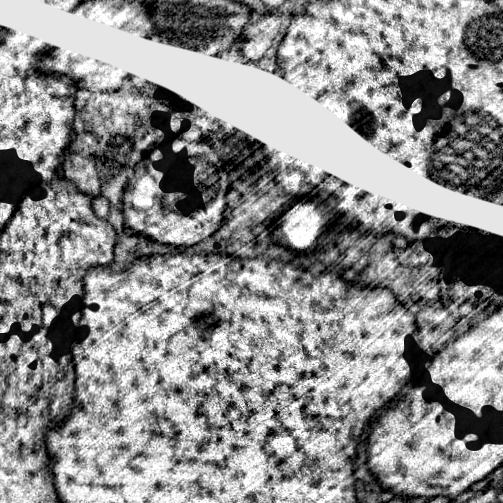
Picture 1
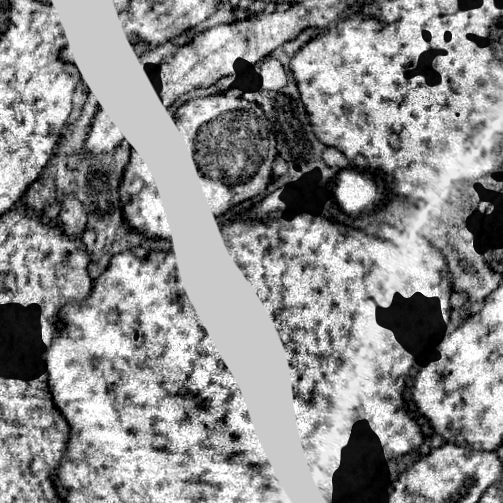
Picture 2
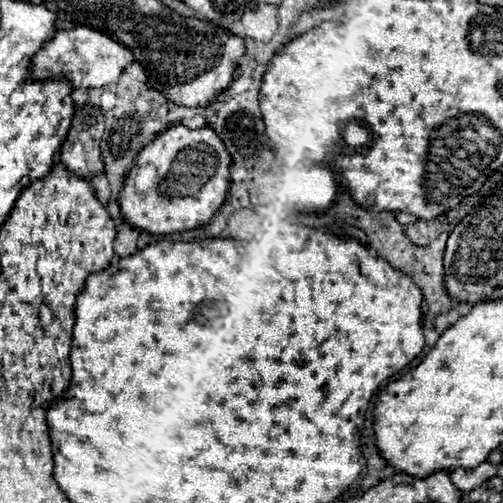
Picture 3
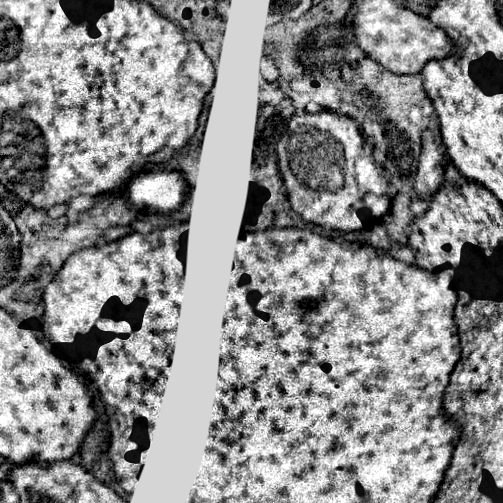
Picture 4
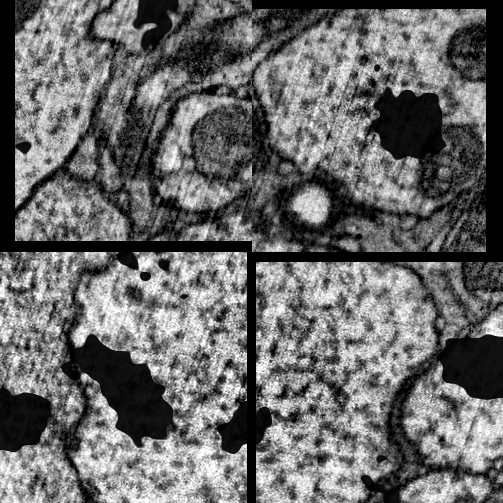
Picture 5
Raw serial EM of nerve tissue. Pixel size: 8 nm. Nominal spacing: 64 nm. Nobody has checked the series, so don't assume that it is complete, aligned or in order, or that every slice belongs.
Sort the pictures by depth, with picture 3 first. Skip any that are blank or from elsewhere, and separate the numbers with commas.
3, 1, 4, 5, 2

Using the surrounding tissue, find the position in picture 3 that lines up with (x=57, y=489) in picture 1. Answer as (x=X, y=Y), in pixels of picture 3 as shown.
(x=64, y=471)

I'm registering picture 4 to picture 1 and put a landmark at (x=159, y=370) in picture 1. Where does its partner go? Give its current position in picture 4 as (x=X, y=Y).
(x=365, y=364)

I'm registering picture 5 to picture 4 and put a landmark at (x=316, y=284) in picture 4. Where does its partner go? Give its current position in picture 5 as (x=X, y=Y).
(x=205, y=277)

